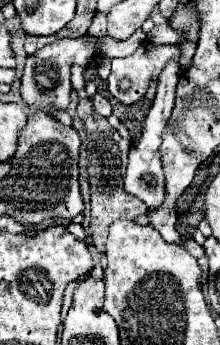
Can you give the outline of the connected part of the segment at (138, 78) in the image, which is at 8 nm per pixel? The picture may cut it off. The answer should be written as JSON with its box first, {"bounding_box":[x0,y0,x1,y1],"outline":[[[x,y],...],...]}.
{"bounding_box":[107,42,179,106],"outline":[[[143,42],[135,54],[111,60],[111,74],[107,78],[109,92],[125,106],[135,104],[145,96],[149,80],[157,80],[169,60],[179,62],[179,46]]]}

